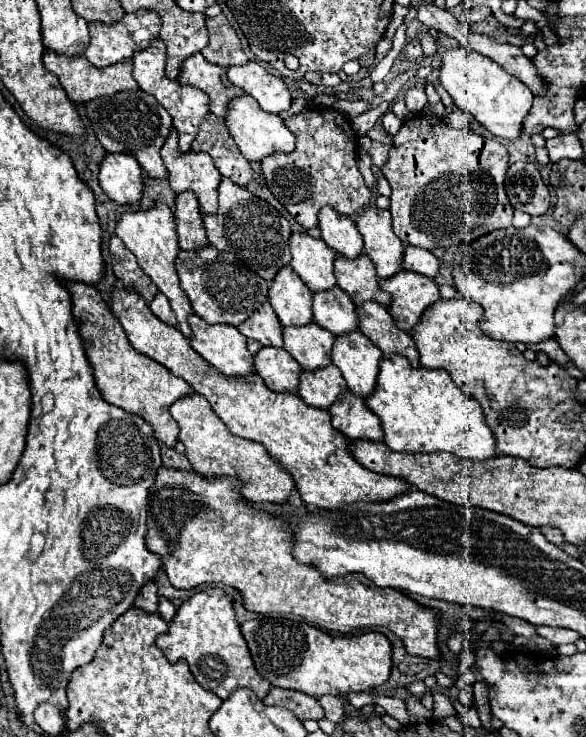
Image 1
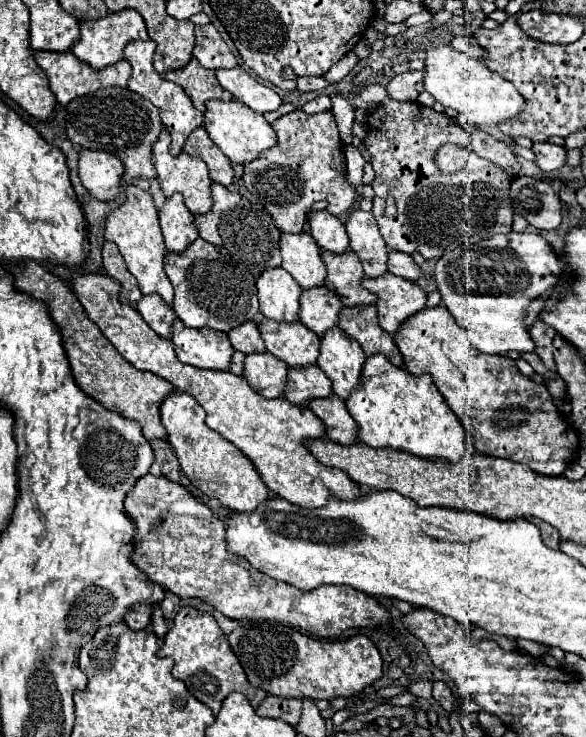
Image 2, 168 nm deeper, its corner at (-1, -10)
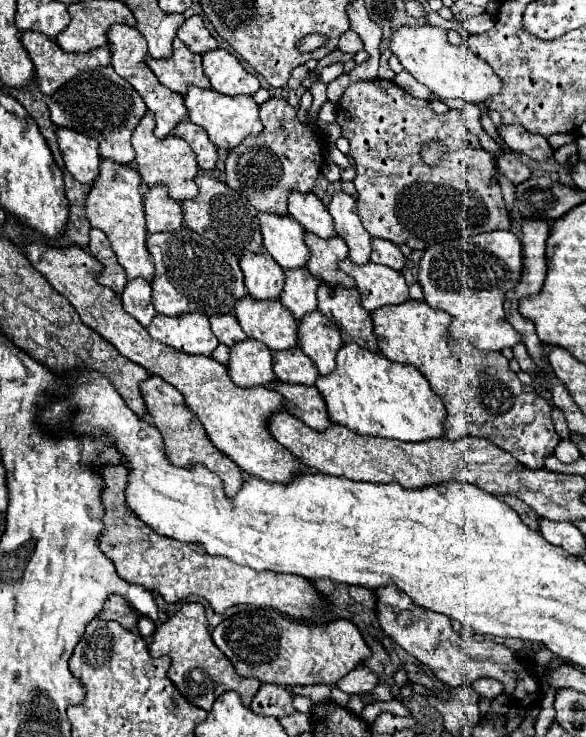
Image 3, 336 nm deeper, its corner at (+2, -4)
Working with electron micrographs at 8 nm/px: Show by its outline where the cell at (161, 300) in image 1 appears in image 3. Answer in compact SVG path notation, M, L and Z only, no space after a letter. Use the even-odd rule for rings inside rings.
M130 280L126 290L120 294L120 300L128 314L132 314L142 326L150 324L156 316L156 308L152 302L152 286L146 280Z

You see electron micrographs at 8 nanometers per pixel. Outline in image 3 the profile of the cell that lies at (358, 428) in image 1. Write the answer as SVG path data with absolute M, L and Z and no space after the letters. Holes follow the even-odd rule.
M274 380L270 384L270 388L274 388L278 394L282 394L286 400L286 410L292 416L300 418L310 428L324 432L326 428L332 426L332 420L328 416L328 408L326 408L326 400L314 386L300 386L300 384L292 386L292 384L282 384L282 382Z

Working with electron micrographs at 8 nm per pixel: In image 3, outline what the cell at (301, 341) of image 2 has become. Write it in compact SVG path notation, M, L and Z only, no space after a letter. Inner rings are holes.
M246 296L236 304L234 314L248 338L264 342L270 350L298 346L298 322L278 300L262 302Z

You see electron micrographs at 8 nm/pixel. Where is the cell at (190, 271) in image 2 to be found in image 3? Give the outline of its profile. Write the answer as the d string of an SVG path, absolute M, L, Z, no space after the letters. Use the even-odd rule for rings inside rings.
M188 230L148 234L148 252L152 254L156 276L152 280L154 308L166 316L182 316L186 312L200 312L206 316L230 314L238 300L248 296L244 274L238 256L218 250L208 238Z

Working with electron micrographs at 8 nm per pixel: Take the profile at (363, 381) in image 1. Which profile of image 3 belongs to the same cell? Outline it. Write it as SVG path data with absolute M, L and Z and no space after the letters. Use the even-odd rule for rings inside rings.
M320 312L304 316L298 326L300 350L318 366L320 376L328 376L336 368L336 354L342 348L342 336L338 328L326 320Z

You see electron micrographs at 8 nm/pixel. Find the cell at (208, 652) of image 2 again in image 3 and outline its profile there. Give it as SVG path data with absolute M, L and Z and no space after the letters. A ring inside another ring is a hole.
M194 602L184 604L172 618L168 618L160 628L156 628L148 644L148 650L150 650L150 656L154 658L158 656L172 658L168 678L176 684L176 688L182 692L182 696L188 702L204 710L210 710L214 700L228 690L238 692L242 696L242 704L248 706L260 688L260 680L238 676L232 662L226 658L226 654L214 644L214 640L210 640L208 620L202 604L194 604Z

